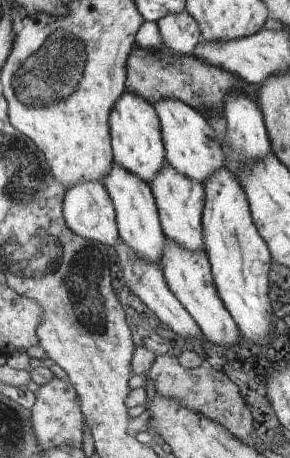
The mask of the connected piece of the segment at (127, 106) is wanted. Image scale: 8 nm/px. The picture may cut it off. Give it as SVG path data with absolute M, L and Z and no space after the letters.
M125 91L115 107L109 113L109 125L112 132L112 152L115 163L143 177L151 186L161 169L167 164L165 144L160 128L160 117L157 117L156 108L145 101L139 94Z

